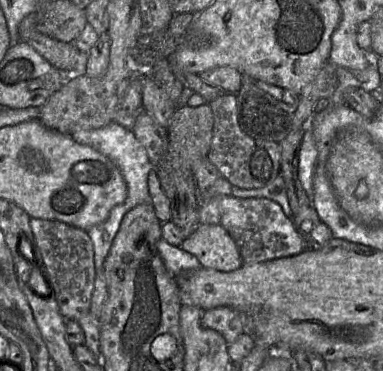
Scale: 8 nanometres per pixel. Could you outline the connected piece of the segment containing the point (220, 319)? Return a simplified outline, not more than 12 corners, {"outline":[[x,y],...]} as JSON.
{"outline":[[226,306],[204,311],[201,325],[229,345],[248,331],[246,315]]}

